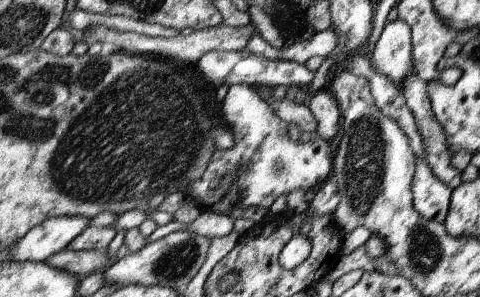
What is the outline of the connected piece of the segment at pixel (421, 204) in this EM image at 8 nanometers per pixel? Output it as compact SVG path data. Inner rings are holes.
M415 157L413 177L412 202L415 211L425 219L443 224L449 211L451 187L434 176L423 157Z

